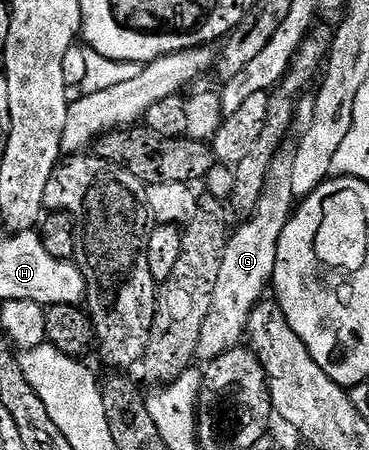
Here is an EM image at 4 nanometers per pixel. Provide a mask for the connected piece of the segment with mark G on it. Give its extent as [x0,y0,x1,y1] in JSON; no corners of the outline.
[198,150,293,361]

